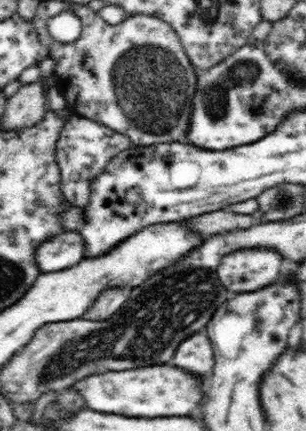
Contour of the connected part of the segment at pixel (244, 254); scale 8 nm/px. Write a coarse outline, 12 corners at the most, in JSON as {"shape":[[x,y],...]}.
{"shape":[[267,247],[223,255],[217,274],[230,291],[280,280],[281,255]]}

